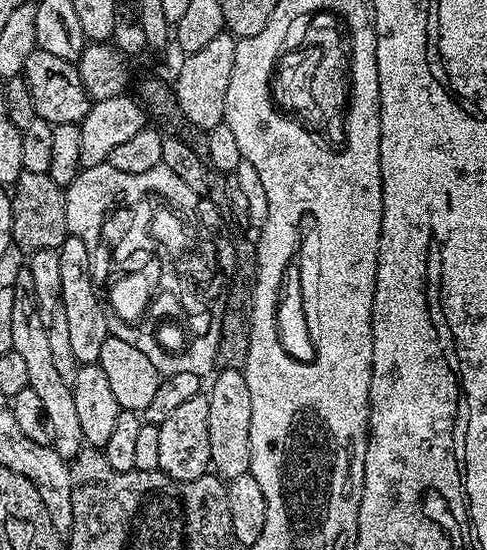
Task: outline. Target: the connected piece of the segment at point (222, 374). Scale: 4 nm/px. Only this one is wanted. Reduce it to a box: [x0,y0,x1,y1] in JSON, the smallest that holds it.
[206,369,253,482]

